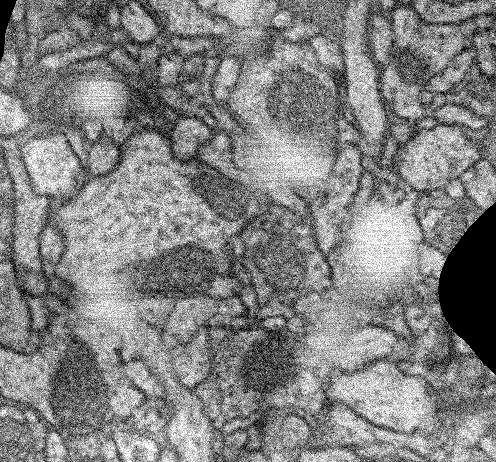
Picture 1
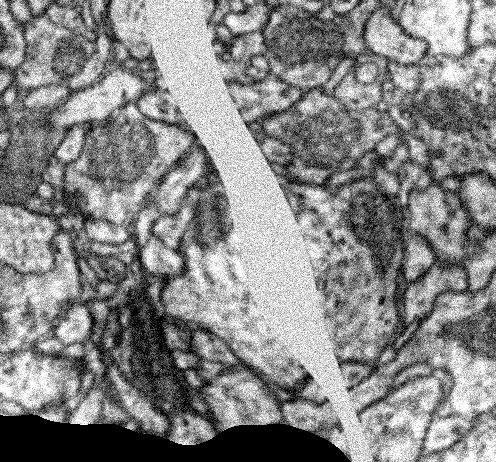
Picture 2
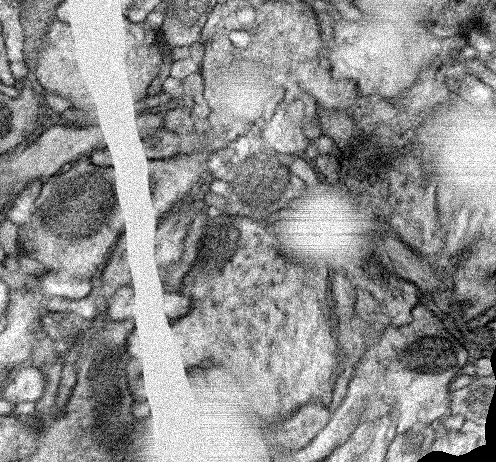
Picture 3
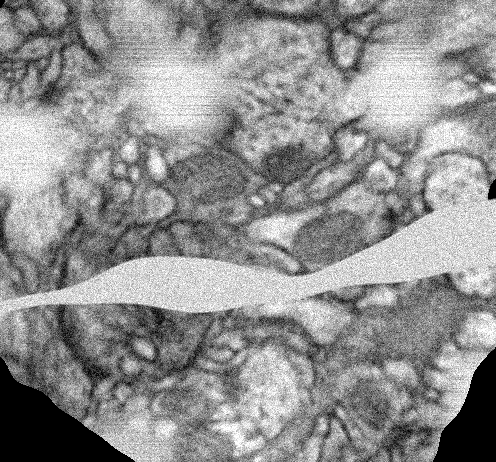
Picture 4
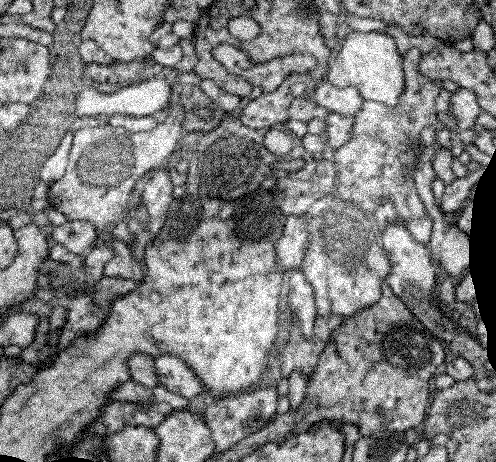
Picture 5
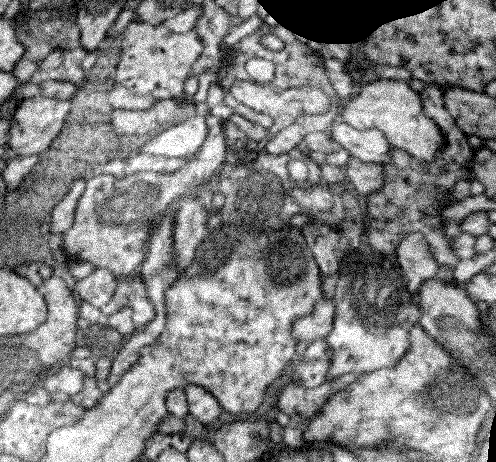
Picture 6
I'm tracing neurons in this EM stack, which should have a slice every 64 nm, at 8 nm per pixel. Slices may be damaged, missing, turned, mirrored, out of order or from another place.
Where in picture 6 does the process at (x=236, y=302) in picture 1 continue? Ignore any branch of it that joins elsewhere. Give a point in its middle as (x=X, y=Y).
(x=317, y=326)

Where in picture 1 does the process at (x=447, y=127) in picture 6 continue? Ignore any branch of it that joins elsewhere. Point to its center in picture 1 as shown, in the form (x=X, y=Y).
(x=254, y=370)

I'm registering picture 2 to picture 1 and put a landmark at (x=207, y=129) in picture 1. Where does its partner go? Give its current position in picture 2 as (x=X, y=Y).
(x=150, y=243)

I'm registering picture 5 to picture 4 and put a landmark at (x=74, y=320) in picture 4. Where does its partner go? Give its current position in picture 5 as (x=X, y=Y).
(x=307, y=17)

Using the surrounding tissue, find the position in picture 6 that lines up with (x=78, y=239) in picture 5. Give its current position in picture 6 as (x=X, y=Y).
(x=100, y=294)

